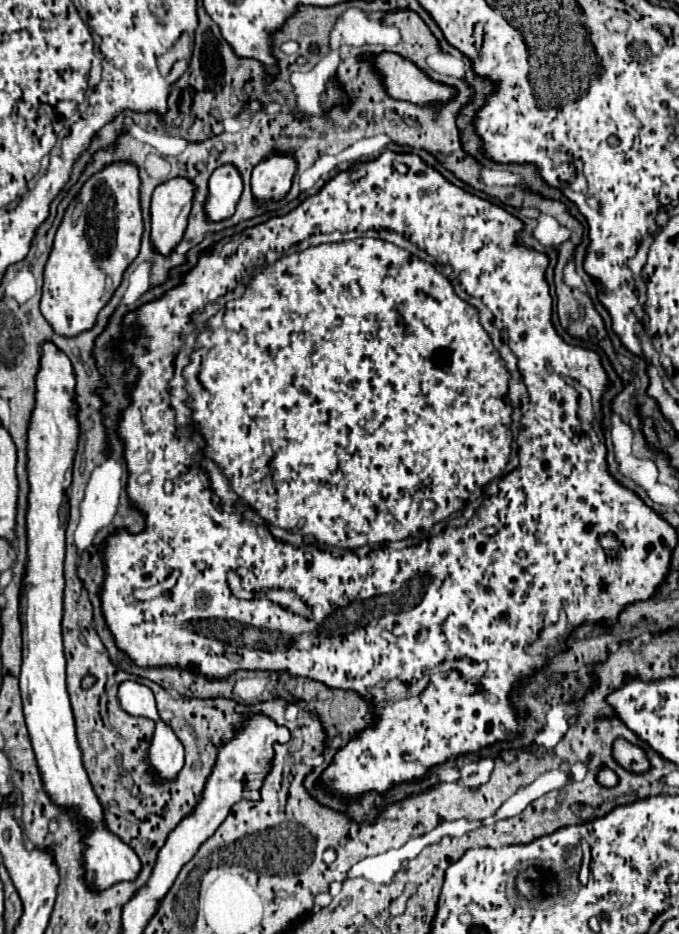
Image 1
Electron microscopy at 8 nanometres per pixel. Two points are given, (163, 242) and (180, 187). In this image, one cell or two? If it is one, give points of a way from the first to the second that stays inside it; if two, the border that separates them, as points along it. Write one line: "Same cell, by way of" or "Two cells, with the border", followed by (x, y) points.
Same cell, by way of (164, 194)

